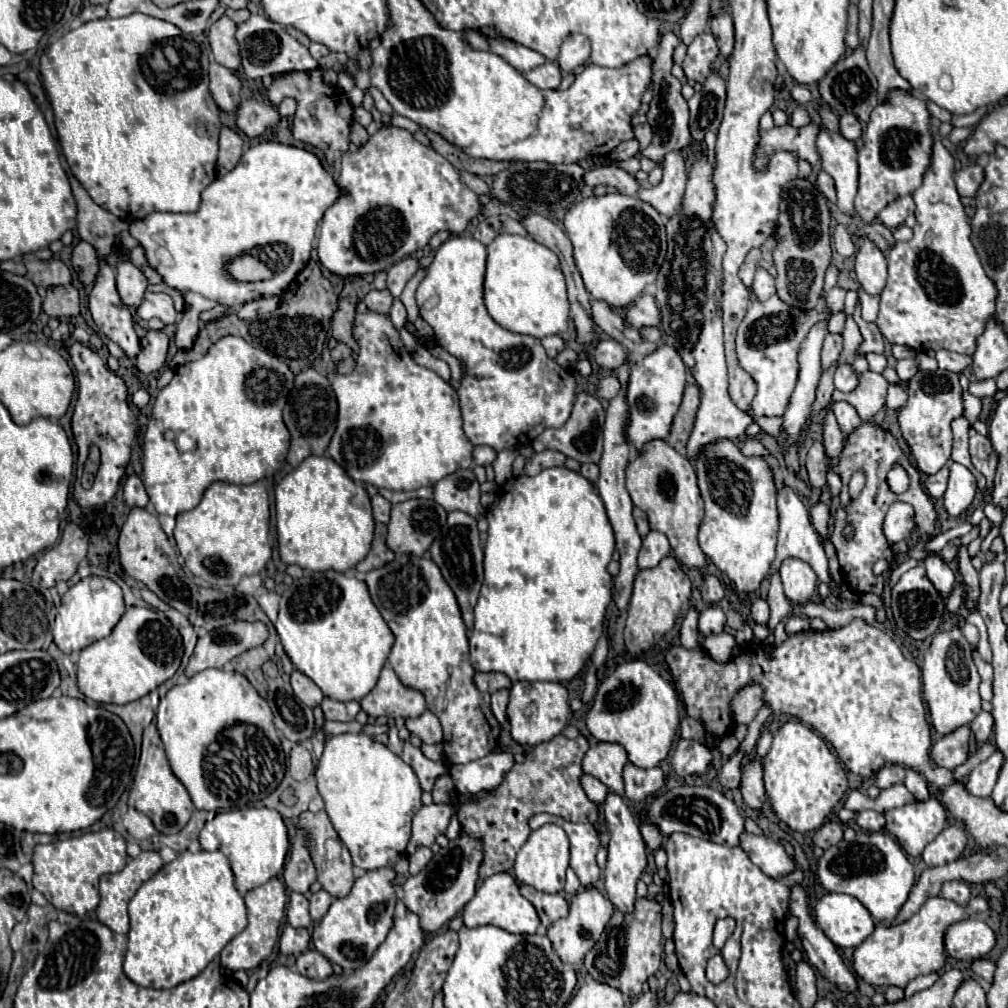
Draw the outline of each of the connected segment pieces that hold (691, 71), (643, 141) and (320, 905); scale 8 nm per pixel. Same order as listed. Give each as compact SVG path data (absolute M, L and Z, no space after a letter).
M704 31L688 45L688 53L682 63L682 69L688 79L694 79L696 83L704 83L706 77L714 71L712 65L716 59L718 59L716 37L712 35L712 31Z
M648 123L636 125L636 127L634 127L634 135L636 135L638 143L640 143L640 149L644 149L644 147L648 147L650 141L652 141L652 127L650 127Z
M320 889L318 893L314 893L314 895L310 897L310 917L312 917L314 921L320 921L320 919L324 917L324 913L328 911L330 903L332 903L332 897L330 897L324 889Z

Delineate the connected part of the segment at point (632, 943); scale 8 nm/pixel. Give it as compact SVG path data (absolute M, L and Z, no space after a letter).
M638 899L634 913L616 911L608 923L608 929L592 947L584 959L584 967L590 977L610 987L616 987L626 997L636 999L642 993L642 985L652 977L662 961L662 907L650 899Z

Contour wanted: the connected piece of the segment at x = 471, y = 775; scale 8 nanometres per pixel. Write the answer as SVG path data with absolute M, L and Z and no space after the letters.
M490 753L466 765L450 765L450 777L454 781L458 799L466 801L468 797L474 797L482 791L496 789L512 765L512 753Z

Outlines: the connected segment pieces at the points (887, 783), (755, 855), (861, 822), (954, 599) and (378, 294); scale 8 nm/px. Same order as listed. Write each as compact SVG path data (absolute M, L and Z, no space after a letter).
M886 765L876 773L876 787L888 789L896 783L904 781L904 767L902 765Z
M744 833L740 839L740 847L748 853L750 861L758 865L762 873L772 879L786 877L786 873L792 873L796 869L794 861L788 857L784 847L772 841L770 837Z
M860 811L856 813L856 823L864 831L882 831L886 827L886 817L878 811Z
M958 583L958 585L954 587L954 593L948 597L948 601L946 601L946 611L948 611L950 615L954 615L954 613L958 611L958 607L960 607L960 603L962 603L962 591L964 591L964 583Z
M372 289L372 291L364 297L364 303L366 303L368 309L374 311L374 313L390 315L390 309L392 309L392 303L394 303L394 297L392 297L392 293L390 293L388 289L386 289L386 291Z

